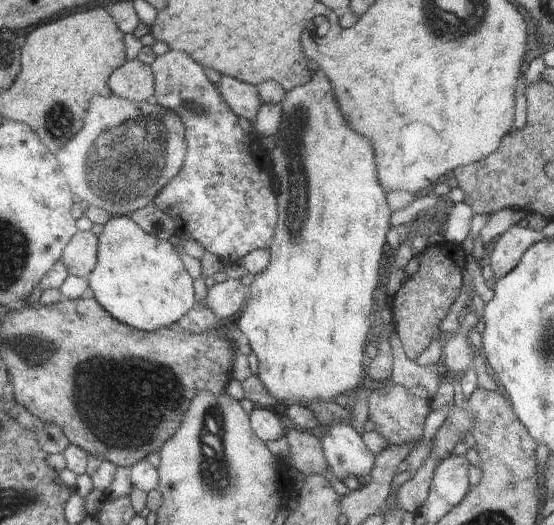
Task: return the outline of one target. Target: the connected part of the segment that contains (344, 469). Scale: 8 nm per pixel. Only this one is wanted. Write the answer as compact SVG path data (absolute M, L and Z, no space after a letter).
M335 422L324 429L323 432L323 448L329 465L331 466L333 476L339 481L343 481L347 477L354 476L361 481L365 475L371 475L375 455L372 454L365 446L361 433L351 424L345 422Z

